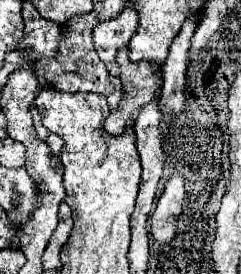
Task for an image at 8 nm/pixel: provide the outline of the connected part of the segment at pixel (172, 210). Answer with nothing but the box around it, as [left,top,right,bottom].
[151,174,183,244]

